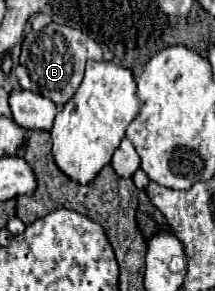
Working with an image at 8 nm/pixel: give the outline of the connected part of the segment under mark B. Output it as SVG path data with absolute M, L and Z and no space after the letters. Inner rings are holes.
M50 23L42 31L30 31L22 41L20 65L16 67L16 77L22 89L40 93L52 99L56 105L64 105L78 89L84 77L84 65L88 61L88 35L68 25Z

